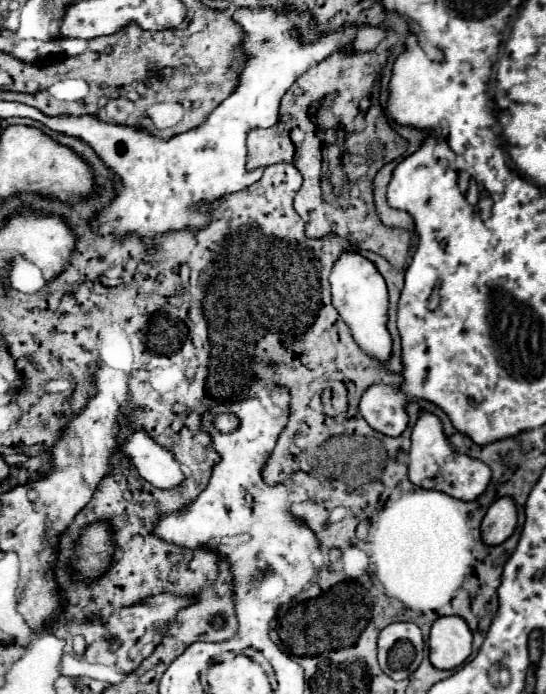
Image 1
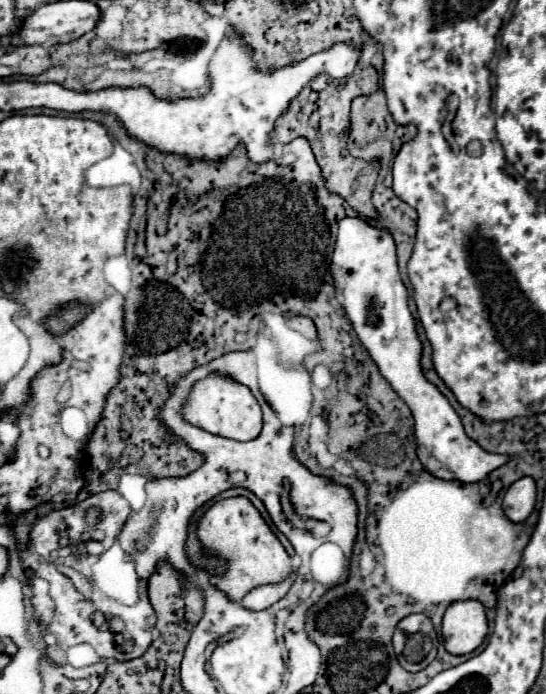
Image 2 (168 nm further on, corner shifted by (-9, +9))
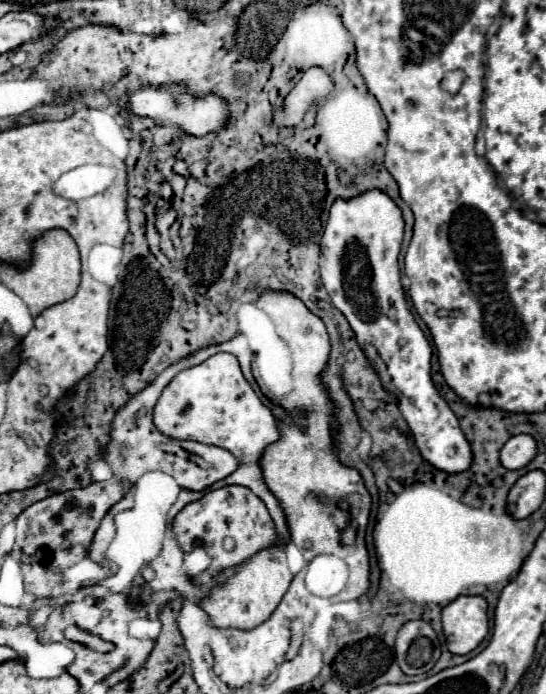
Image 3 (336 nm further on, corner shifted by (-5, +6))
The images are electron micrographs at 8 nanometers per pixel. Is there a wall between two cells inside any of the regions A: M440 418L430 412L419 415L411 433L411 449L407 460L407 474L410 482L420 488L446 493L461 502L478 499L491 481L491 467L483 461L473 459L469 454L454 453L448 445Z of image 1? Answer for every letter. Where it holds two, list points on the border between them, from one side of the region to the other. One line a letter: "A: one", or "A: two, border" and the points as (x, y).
A: one

